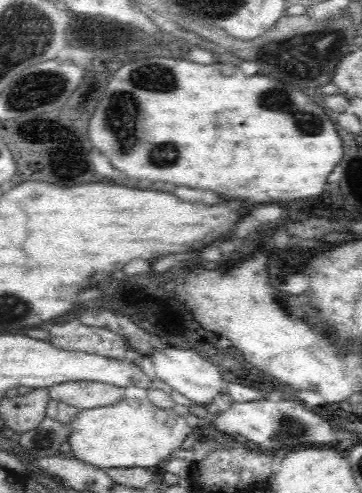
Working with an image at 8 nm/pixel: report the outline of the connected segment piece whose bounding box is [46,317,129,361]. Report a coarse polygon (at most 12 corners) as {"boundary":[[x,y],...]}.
{"boundary":[[74,317],[48,328],[48,343],[128,360],[124,338]]}

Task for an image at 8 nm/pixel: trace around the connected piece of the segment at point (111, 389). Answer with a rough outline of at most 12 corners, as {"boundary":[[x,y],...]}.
{"boundary":[[100,382],[52,386],[50,399],[79,411],[112,406],[124,388]]}

